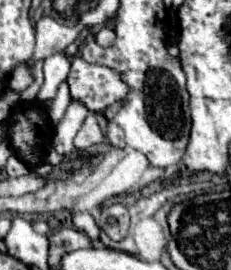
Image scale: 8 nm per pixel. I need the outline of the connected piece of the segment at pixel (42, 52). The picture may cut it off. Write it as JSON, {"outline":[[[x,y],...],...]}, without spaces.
{"outline":[[[44,16],[36,22],[36,50],[32,60],[42,60],[56,52],[64,52],[64,48],[72,44],[76,38],[78,38],[76,28],[68,28],[56,18]]]}

